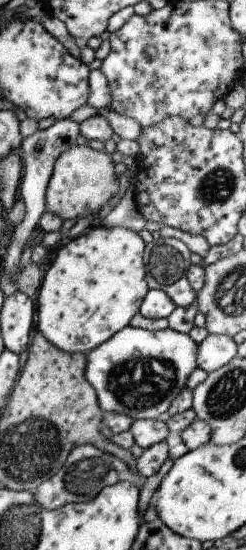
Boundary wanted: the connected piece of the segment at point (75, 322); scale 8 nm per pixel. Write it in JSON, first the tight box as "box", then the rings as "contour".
{"box":[34,224,149,354],"contour":[[[91,224],[75,230],[52,250],[48,267],[43,269],[43,279],[34,297],[37,301],[37,331],[58,349],[84,354],[128,326],[149,290],[143,268],[144,246],[136,232],[124,227],[108,228]]]}

